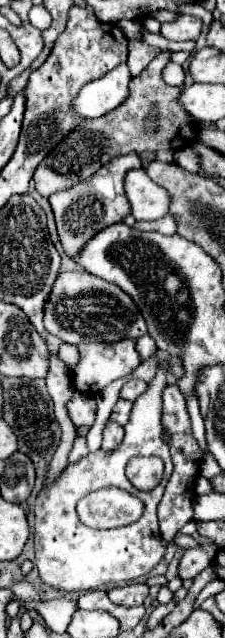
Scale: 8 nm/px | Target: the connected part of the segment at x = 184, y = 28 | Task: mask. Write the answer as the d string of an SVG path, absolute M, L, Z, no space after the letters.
M179 16L177 22L165 22L161 34L167 40L197 40L201 34L203 22L195 16Z

